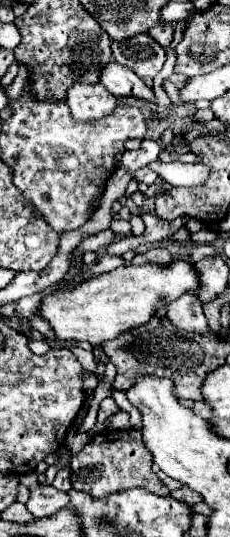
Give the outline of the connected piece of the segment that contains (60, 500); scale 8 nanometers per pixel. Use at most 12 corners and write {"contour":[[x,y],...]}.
{"contour":[[34,471],[20,475],[30,489],[26,507],[34,519],[54,515],[68,493],[42,487]]}

